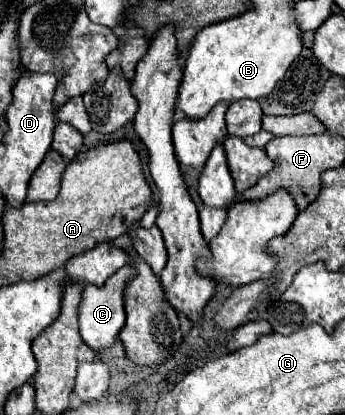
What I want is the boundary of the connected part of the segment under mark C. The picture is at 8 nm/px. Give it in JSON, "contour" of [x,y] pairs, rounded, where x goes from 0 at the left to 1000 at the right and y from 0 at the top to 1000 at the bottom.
{"contour":[[[368,634],[362,643],[351,643],[351,653],[339,653],[333,663],[316,667],[316,677],[304,682],[304,692],[270,692],[270,682],[246,687],[241,701],[241,725],[229,735],[229,793],[235,793],[235,812],[241,822],[275,841],[293,846],[316,831],[328,831],[339,802],[351,798],[357,778],[362,778],[362,745],[357,745],[357,706],[362,706],[362,687],[391,667],[391,639]]]}

